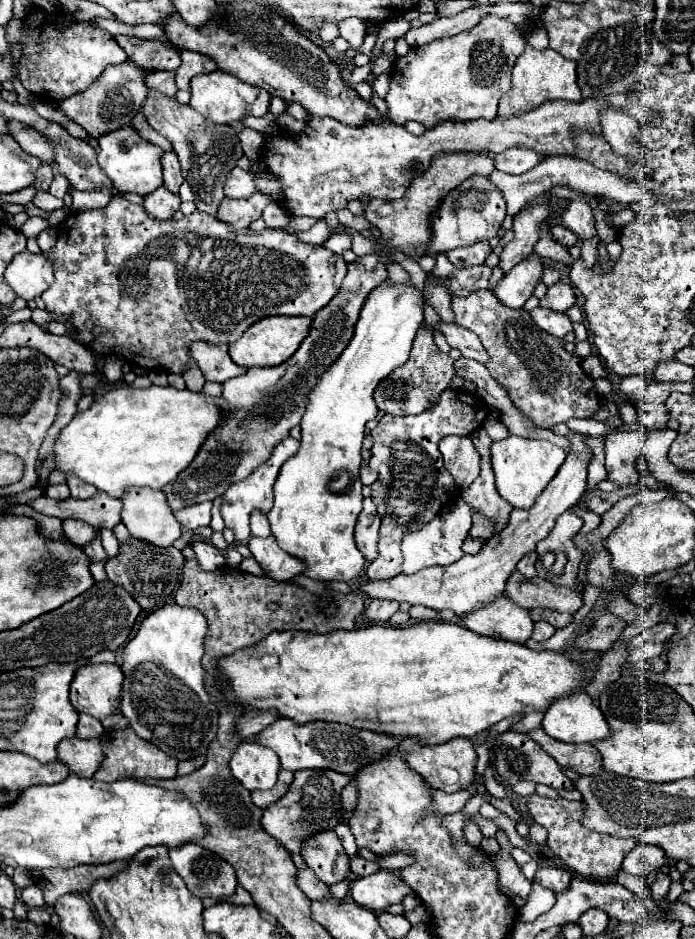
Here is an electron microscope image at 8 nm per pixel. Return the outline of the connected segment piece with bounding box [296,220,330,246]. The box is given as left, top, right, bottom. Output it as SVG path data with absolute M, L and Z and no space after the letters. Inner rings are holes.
M316 222L308 232L298 232L296 234L302 242L308 242L308 244L318 244L318 246L324 246L326 240L330 238L330 230L326 226L326 222Z

